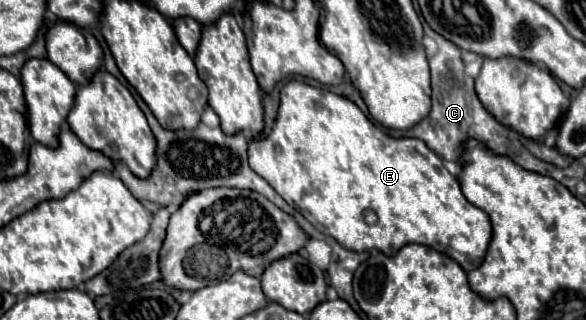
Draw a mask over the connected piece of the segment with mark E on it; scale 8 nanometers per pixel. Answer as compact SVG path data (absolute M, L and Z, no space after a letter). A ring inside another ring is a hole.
M290 81L282 87L278 119L272 133L264 141L250 143L250 167L262 175L286 203L310 211L308 215L314 219L312 225L316 225L318 231L334 237L350 251L378 249L392 257L406 243L420 243L438 247L440 253L454 259L464 271L472 271L482 265L492 241L488 215L464 197L458 179L450 175L442 157L438 157L424 141L388 137L350 99L306 85L304 81ZM364 209L376 211L376 225L364 223Z

